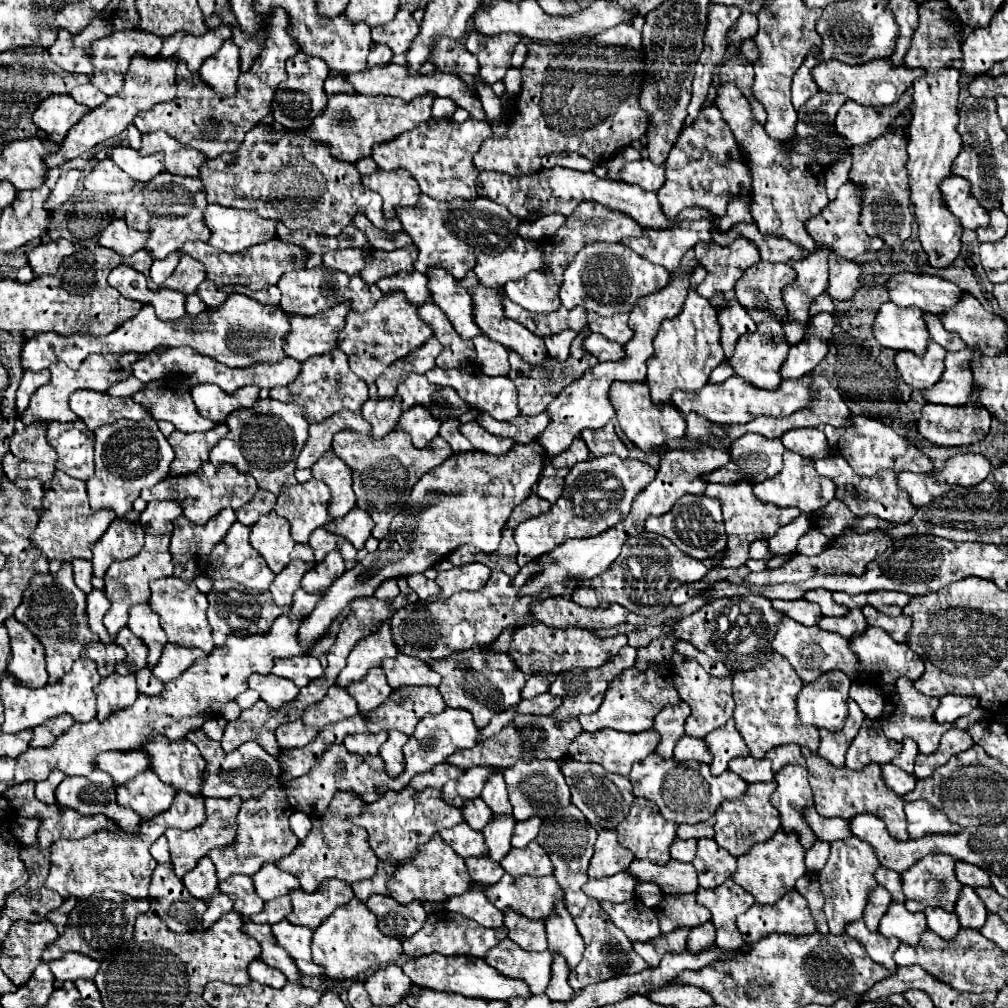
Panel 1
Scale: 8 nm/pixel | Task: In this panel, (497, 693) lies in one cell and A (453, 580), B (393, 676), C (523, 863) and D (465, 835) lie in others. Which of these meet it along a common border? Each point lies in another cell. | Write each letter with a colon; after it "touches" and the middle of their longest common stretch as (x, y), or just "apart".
A: apart
B: touches (437, 672)
C: apart
D: apart

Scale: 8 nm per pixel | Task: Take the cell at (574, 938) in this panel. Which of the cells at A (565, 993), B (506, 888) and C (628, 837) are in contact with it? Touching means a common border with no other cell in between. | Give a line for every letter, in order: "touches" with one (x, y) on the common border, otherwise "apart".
A: touches (563, 960)
B: touches (549, 915)
C: apart

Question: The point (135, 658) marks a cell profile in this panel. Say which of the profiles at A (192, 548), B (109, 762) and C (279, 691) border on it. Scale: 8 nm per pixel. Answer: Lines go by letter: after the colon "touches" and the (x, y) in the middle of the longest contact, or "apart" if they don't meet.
A: apart
B: apart
C: apart

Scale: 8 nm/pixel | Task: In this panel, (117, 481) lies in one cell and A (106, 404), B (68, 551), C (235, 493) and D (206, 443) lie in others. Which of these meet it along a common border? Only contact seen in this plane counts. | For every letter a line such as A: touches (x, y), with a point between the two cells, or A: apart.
A: touches (121, 419)
B: touches (92, 508)
C: touches (151, 486)
D: touches (173, 455)

